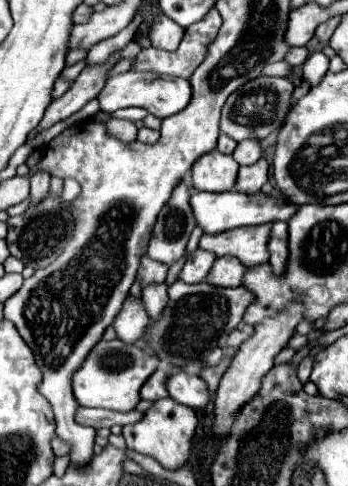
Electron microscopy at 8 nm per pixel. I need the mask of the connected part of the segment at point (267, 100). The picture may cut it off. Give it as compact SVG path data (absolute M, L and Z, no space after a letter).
M259 76L251 82L247 82L245 86L235 90L227 98L227 102L223 106L223 114L221 114L221 132L231 136L235 142L241 142L245 138L253 138L253 140L267 138L273 130L283 126L283 122L291 110L293 90L295 90L295 86L287 78Z

